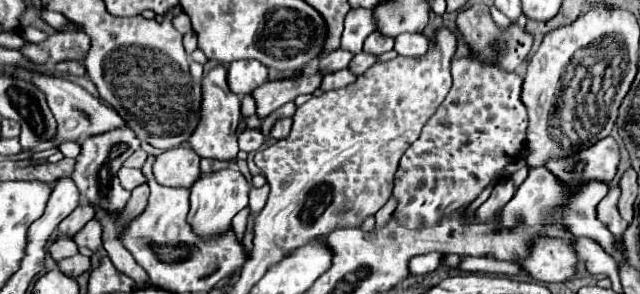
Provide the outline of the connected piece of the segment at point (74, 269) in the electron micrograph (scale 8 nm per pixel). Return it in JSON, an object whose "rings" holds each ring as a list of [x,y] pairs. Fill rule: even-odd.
{"rings":[[[74,255],[74,257],[68,257],[68,259],[60,261],[60,269],[64,269],[66,275],[72,275],[72,277],[82,275],[90,267],[92,267],[90,257],[84,257],[84,255]]]}

